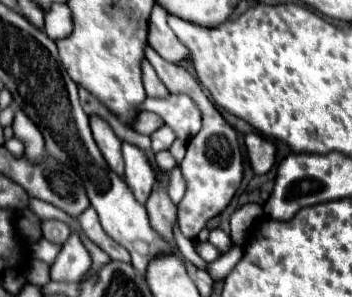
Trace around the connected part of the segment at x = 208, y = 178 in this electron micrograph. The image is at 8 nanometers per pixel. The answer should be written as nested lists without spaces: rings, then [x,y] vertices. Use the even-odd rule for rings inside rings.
[[[149,45],[145,47],[145,59],[153,65],[159,79],[163,81],[163,85],[167,87],[170,93],[187,93],[189,97],[193,97],[193,101],[199,105],[199,109],[203,113],[203,127],[189,141],[187,155],[179,165],[181,171],[183,171],[183,177],[187,181],[187,193],[181,199],[181,203],[177,205],[177,219],[179,219],[181,233],[187,239],[193,241],[197,237],[197,233],[207,225],[207,221],[213,219],[215,215],[219,215],[231,203],[235,191],[241,185],[243,157],[241,157],[237,133],[223,119],[223,115],[215,109],[215,105],[209,101],[209,97],[203,91],[202,86],[199,85],[197,78],[187,69],[179,64],[169,63],[165,59],[161,59]],[[201,149],[203,149],[203,155],[201,155]]]

